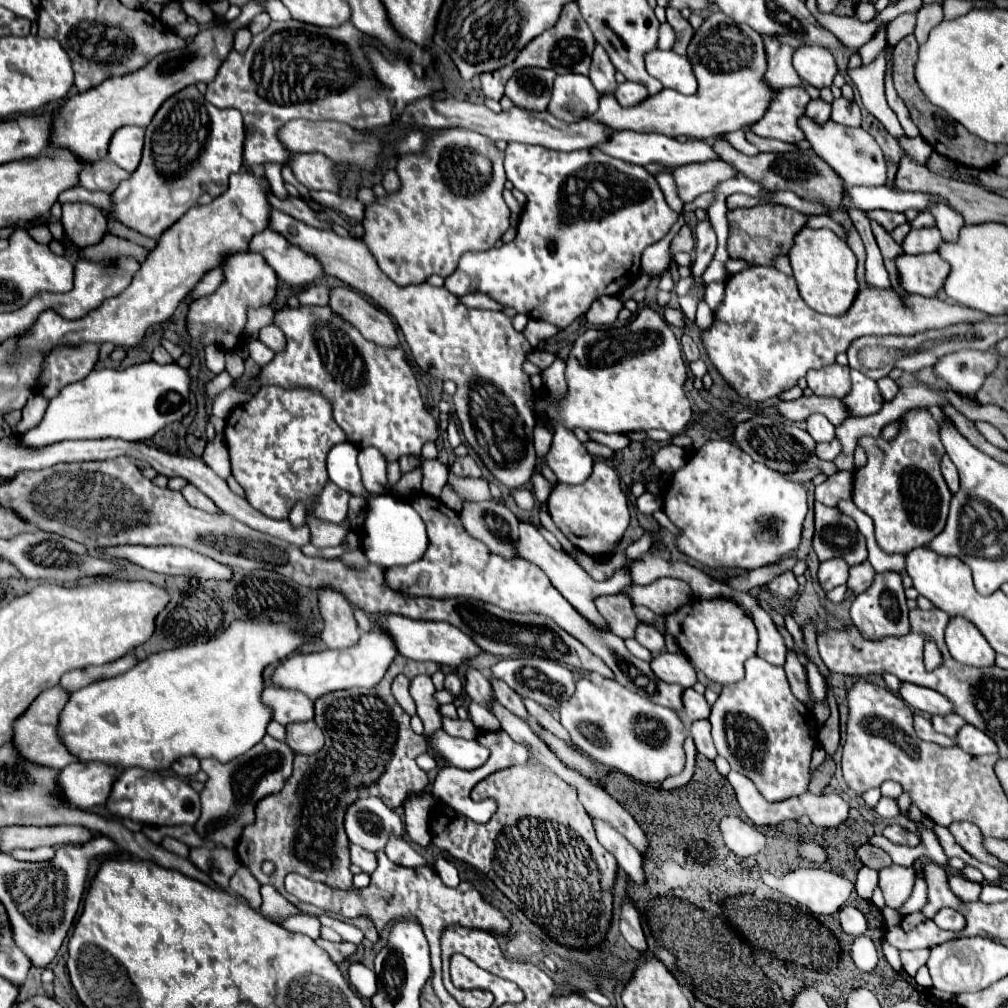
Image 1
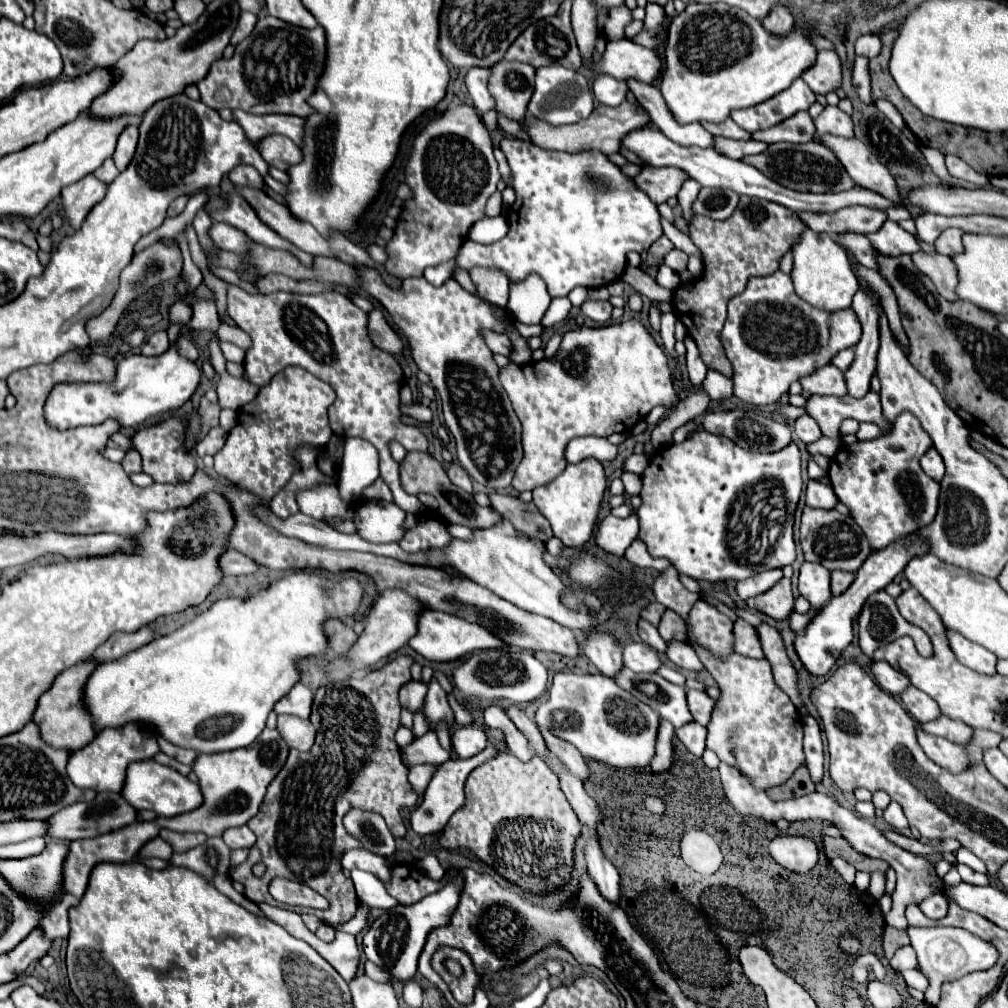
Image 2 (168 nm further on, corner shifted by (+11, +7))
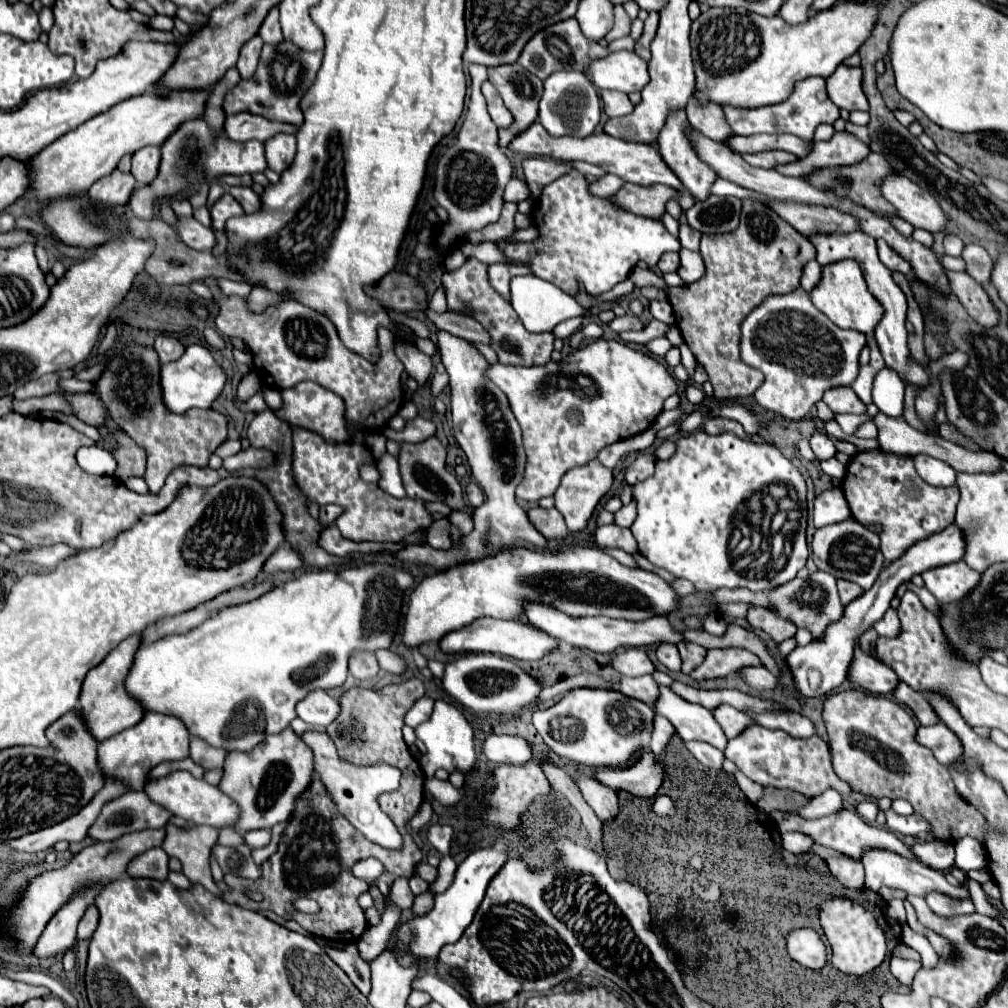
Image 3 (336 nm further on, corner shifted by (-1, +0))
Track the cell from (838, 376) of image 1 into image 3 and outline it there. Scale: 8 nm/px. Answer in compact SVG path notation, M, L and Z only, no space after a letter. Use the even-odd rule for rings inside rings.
M834 387L826 391L822 401L834 411L834 413L864 413L866 405L850 391L850 387Z

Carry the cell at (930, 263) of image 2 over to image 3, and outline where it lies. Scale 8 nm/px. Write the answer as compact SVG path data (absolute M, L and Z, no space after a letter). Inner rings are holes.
M946 271L946 277L950 279L952 293L976 323L982 327L994 327L998 323L998 313L978 281L974 281L966 271Z

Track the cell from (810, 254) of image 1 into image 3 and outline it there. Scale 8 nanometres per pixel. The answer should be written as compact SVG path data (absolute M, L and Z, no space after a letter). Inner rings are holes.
M842 259L838 263L822 267L822 279L810 291L810 299L812 299L814 307L820 309L822 313L826 313L832 323L836 323L838 327L844 327L844 329L860 331L860 333L874 331L874 327L880 321L882 311L884 311L882 305L866 289L862 271L860 271L858 263L854 263L852 259Z

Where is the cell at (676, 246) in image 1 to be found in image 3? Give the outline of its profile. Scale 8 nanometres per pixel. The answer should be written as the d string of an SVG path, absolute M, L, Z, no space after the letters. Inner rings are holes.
M664 253L658 261L658 267L662 273L670 273L670 271L678 271L680 267L680 255L678 253Z

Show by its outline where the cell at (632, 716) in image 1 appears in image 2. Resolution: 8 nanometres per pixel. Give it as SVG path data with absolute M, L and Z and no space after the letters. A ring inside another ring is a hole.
M558 672L554 676L554 682L548 690L548 700L534 714L534 722L538 726L542 726L548 732L552 732L554 736L574 744L586 760L604 762L614 768L636 768L636 770L646 768L654 756L658 720L660 720L660 716L648 704L636 700L630 692L622 690L614 680L610 680L602 674L578 676L574 672Z

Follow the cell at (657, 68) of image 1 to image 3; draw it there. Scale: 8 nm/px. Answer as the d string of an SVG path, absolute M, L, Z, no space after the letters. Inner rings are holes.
M614 51L590 63L586 77L596 89L616 89L624 93L642 91L650 81L648 63L634 51Z

